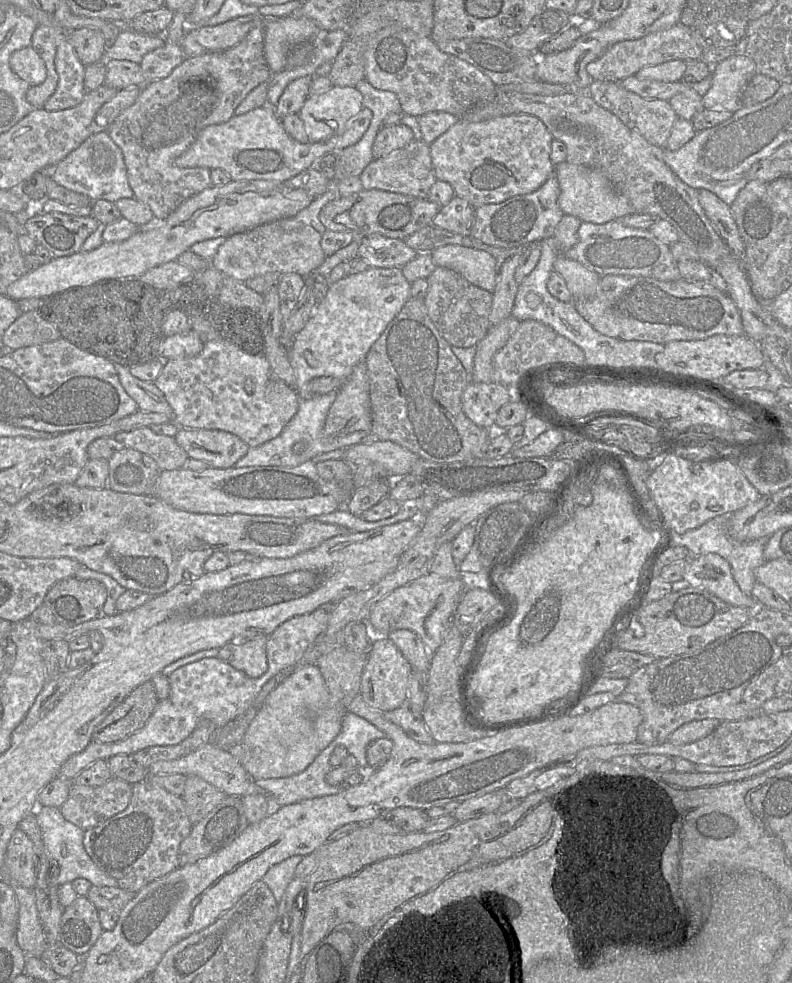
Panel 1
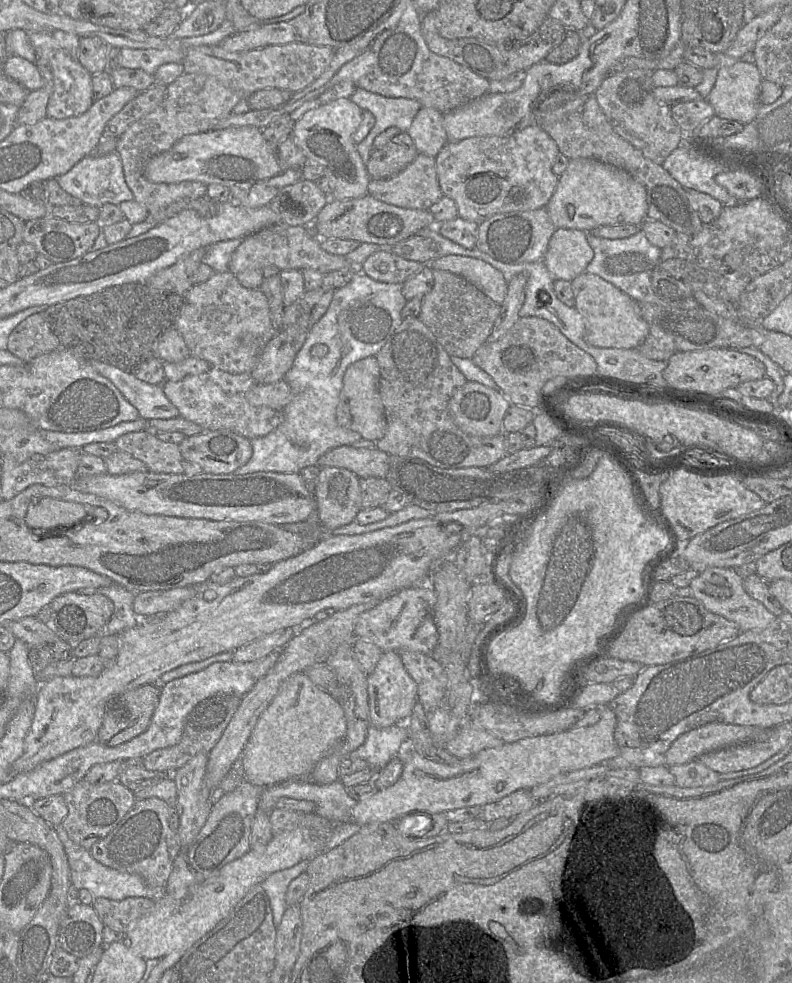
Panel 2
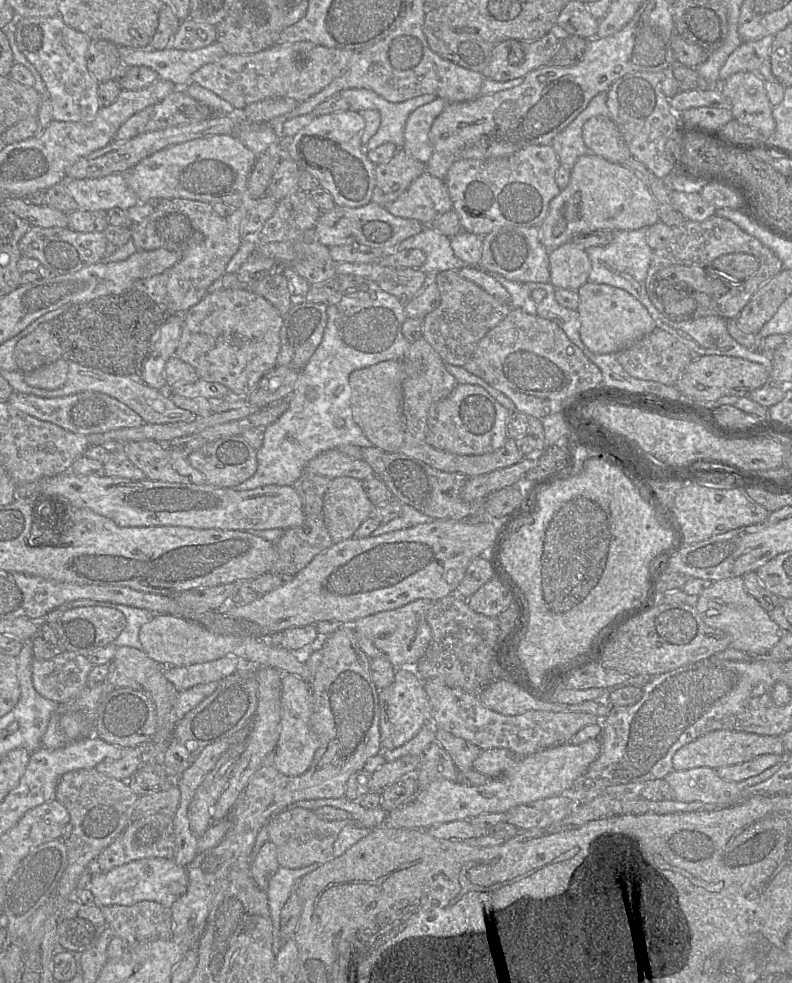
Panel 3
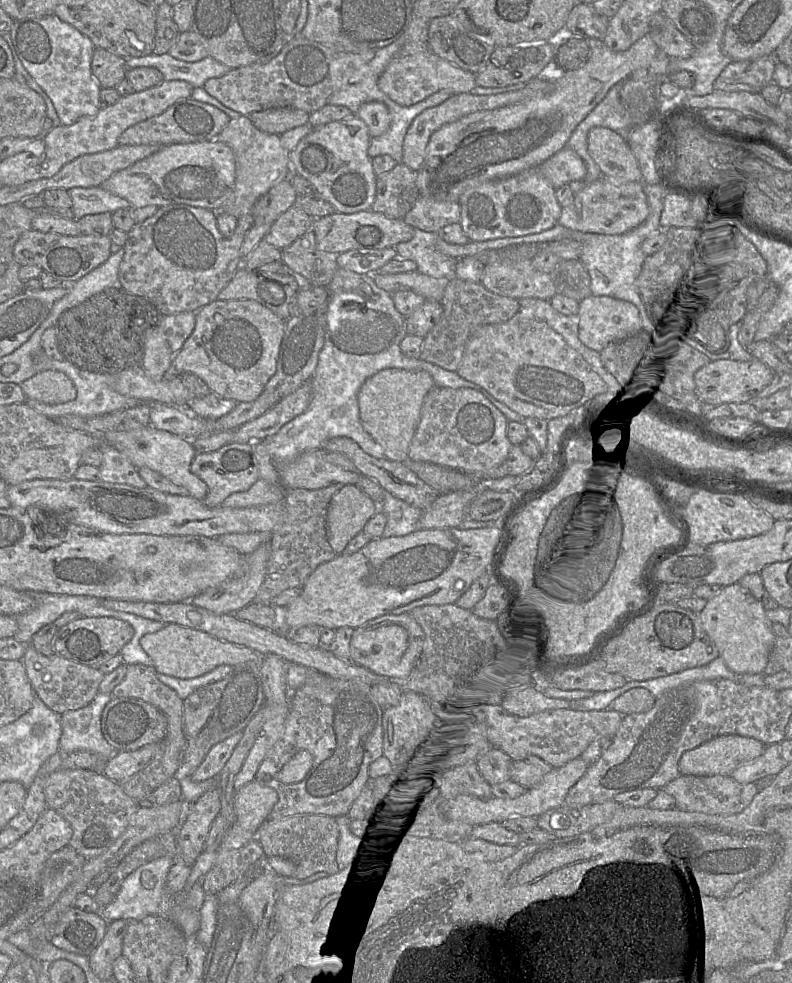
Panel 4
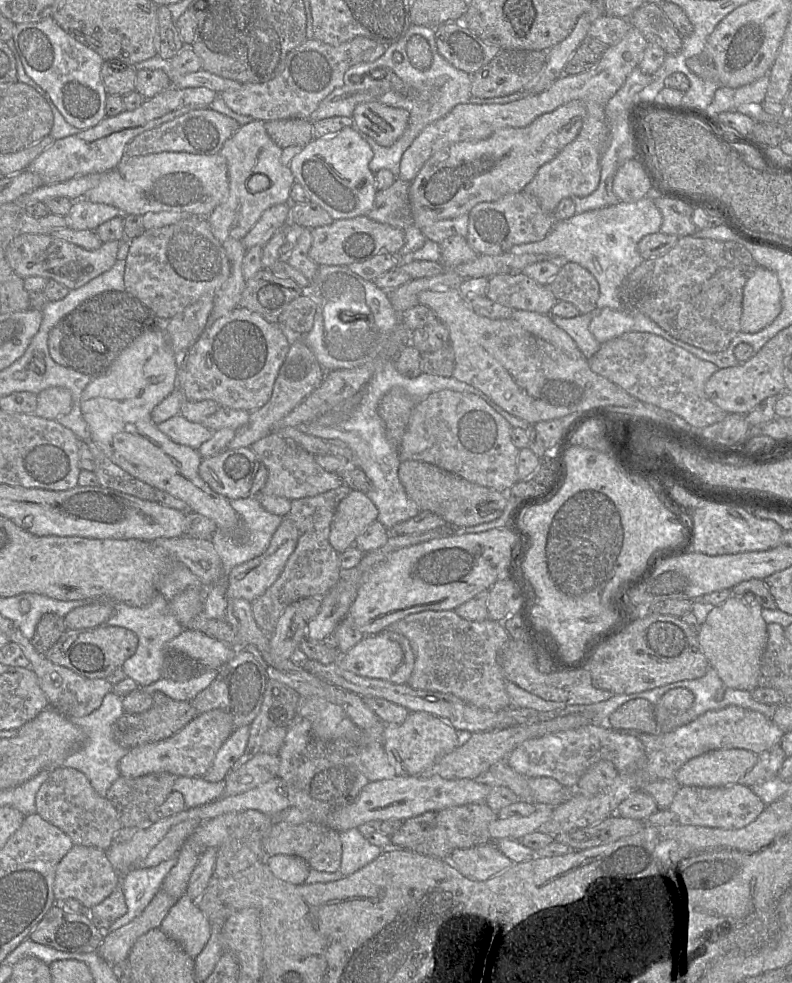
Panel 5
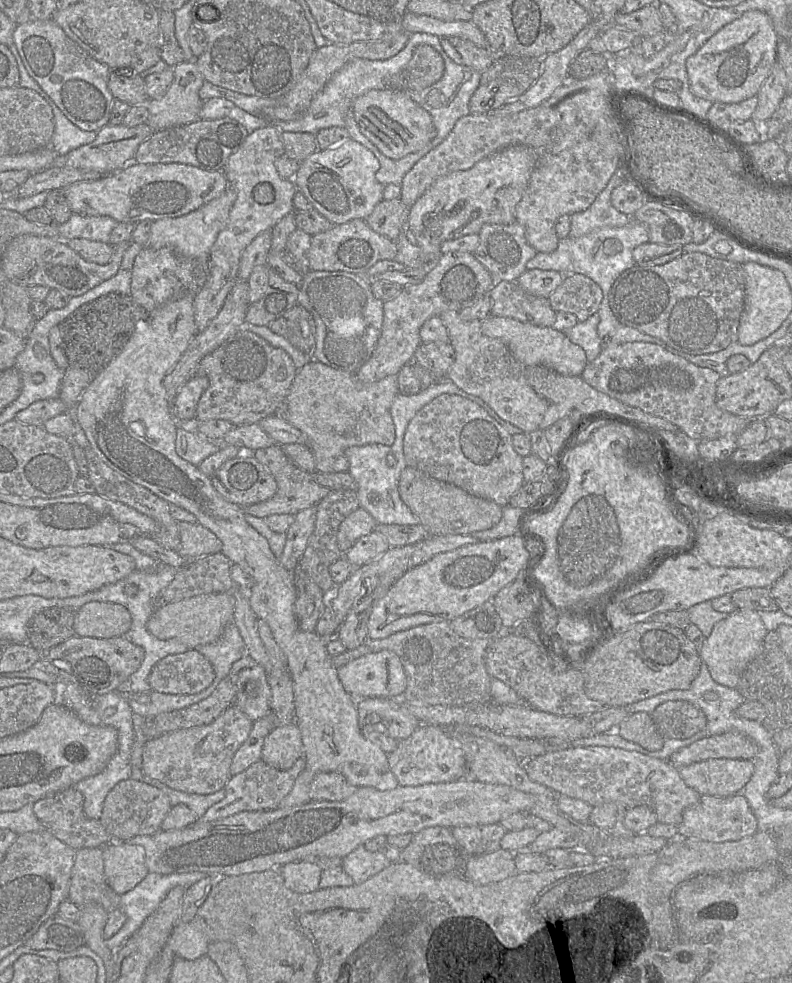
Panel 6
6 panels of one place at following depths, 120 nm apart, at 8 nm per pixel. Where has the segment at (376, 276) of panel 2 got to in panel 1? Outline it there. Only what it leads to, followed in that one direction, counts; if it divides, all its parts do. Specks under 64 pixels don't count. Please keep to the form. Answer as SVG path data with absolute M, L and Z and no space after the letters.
M371 234L360 238L358 256L369 267L403 267L418 254L406 245L403 239L389 238L381 234Z

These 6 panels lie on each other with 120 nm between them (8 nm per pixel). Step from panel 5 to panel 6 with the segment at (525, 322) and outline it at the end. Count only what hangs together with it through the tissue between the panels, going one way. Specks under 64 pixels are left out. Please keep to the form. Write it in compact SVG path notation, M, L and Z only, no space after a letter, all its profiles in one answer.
M489 315L482 320L484 335L505 343L513 357L527 366L544 366L565 376L581 376L588 361L584 349L573 343L564 332L553 327L537 326L510 317Z

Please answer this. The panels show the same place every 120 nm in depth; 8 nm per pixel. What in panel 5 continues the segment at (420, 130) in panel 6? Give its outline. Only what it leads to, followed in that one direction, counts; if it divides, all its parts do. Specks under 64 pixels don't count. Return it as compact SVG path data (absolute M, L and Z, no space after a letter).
M376 101L363 102L356 106L352 121L362 135L368 135L379 145L389 147L406 130L409 112Z

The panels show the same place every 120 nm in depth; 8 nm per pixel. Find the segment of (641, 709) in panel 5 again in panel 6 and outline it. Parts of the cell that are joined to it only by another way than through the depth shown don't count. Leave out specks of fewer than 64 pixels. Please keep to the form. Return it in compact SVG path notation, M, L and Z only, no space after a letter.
M636 712L625 718L615 729L620 736L649 751L659 751L664 739L659 734L650 714Z

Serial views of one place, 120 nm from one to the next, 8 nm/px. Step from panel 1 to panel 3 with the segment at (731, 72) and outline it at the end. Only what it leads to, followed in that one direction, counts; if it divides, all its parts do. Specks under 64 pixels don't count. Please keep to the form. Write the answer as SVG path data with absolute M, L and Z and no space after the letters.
M737 72L721 82L719 89L731 101L733 118L757 129L764 137L771 136L776 127L765 80L758 72Z

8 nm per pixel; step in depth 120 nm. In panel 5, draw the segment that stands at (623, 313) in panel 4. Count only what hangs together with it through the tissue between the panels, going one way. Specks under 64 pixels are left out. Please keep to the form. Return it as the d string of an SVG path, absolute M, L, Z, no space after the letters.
M602 308L591 319L589 329L596 340L603 344L624 333L633 331L634 318L631 314L611 308Z

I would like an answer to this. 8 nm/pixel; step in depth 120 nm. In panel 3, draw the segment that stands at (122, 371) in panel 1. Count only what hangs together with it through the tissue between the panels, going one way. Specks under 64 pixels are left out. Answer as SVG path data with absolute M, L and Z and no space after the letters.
M73 361L68 362L67 381L59 389L48 390L48 398L63 397L83 391L97 391L107 394L127 405L138 415L144 423L166 424L176 422L192 422L196 415L178 407L164 390L157 390L143 383L138 377L123 376L103 372L98 369L82 366Z

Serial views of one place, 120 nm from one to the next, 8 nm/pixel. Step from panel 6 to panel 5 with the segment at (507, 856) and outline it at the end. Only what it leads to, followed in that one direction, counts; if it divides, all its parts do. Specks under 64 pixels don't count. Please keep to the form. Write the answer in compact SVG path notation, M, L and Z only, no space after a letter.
M494 842L455 849L448 859L462 875L477 881L488 880L513 865Z

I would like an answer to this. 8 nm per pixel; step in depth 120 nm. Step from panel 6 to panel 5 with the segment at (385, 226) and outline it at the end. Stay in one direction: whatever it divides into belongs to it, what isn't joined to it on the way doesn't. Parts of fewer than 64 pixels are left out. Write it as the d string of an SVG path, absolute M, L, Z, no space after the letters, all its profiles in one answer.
M396 177L390 187L377 191L373 207L366 215L401 230L413 225L410 185L410 182Z

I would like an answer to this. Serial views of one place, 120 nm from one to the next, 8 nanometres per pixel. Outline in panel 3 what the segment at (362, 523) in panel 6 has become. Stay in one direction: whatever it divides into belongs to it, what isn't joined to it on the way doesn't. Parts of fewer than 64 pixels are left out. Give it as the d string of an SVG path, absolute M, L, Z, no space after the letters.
M348 476L331 479L323 496L323 519L332 542L352 538L374 507L360 480Z

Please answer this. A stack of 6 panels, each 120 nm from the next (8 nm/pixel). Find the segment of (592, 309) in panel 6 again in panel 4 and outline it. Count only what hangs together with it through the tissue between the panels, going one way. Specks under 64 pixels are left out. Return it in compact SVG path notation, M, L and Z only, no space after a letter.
M579 259L560 260L551 277L557 293L578 302L592 295L590 275Z

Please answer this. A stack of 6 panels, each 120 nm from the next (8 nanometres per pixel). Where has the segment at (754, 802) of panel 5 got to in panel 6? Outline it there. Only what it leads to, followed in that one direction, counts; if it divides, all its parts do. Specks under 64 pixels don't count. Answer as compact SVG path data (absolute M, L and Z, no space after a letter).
M740 794L727 797L701 795L694 806L683 813L682 822L678 826L678 836L683 838L698 838L710 842L737 841L757 832L757 819L748 801Z

